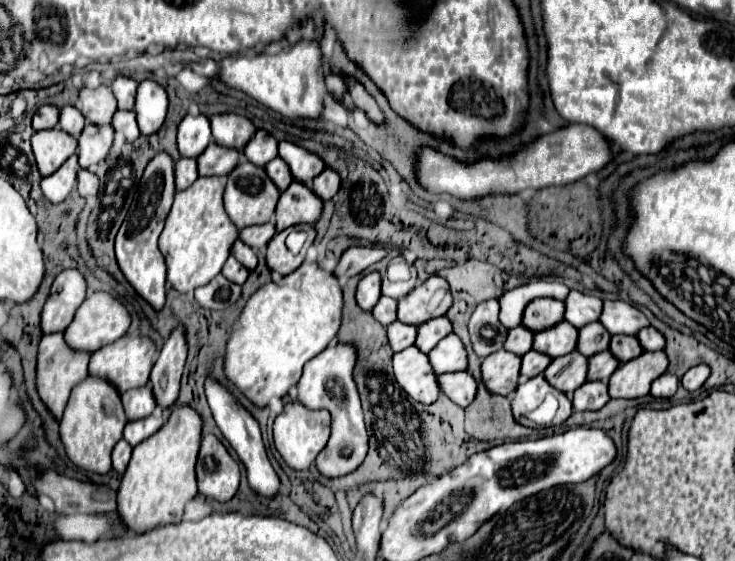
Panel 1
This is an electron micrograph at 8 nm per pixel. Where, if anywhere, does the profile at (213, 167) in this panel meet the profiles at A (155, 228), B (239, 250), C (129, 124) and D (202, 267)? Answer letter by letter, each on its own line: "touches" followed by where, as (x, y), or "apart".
A: apart
B: apart
C: apart
D: touches (212, 175)

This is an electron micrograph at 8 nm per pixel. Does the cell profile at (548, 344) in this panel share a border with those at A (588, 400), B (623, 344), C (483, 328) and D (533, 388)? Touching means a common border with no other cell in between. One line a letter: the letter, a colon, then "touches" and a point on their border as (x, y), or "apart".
A: apart
B: apart
C: apart
D: apart

